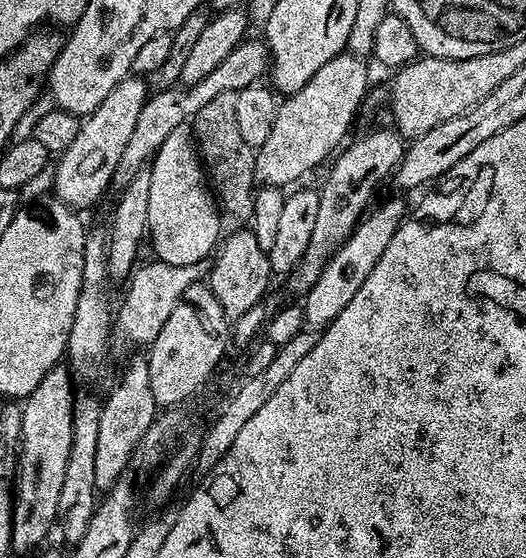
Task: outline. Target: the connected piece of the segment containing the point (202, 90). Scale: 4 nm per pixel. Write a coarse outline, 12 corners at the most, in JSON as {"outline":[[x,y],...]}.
{"outline":[[243,40],[204,80],[147,97],[116,164],[115,187],[153,162],[173,130],[220,92],[253,86],[272,62]]}

